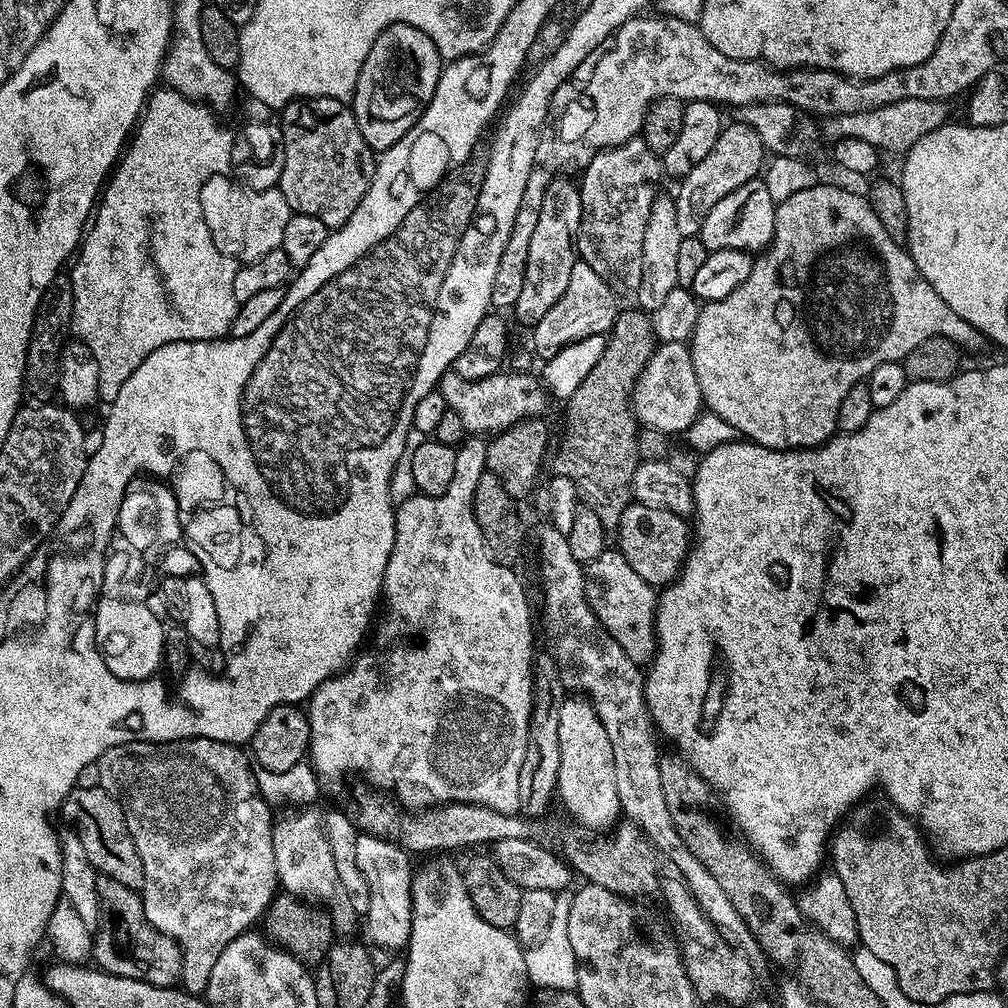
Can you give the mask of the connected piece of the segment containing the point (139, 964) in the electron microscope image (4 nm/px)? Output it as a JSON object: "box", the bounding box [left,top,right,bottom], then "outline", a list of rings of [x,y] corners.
{"box":[91,874,184,988],"outline":[[[103,874],[97,875],[96,881],[102,916],[106,924],[108,920],[108,936],[112,940],[93,939],[91,959],[95,967],[101,972],[134,978],[163,988],[179,985],[184,965],[180,948],[169,936],[150,926],[141,893]]]}

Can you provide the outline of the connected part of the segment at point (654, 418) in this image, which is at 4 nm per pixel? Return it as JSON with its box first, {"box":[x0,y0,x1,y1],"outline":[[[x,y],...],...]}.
{"box":[632,342,704,434],"outline":[[[663,342],[646,362],[632,391],[632,413],[645,428],[669,434],[687,433],[690,422],[698,418],[704,408],[702,390],[698,390],[698,374],[694,374],[692,349],[685,342]]]}

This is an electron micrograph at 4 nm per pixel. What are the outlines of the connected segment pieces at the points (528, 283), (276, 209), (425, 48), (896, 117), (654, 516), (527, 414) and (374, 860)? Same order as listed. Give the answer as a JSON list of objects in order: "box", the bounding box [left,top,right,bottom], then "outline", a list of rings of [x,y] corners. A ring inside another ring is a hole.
[{"box":[514,174,582,326],"outline":[[[561,174],[546,186],[546,198],[542,198],[542,210],[538,214],[538,227],[530,237],[530,250],[526,254],[526,278],[514,309],[514,315],[527,326],[534,326],[562,298],[570,282],[570,270],[574,270],[578,253],[576,239],[582,218],[582,198],[575,179]]]},{"box":[215,186,294,264],"outline":[[[243,186],[224,204],[224,222],[215,235],[218,250],[240,264],[254,262],[254,258],[262,258],[262,254],[270,254],[270,250],[282,246],[282,234],[286,230],[286,222],[294,215],[279,187],[266,190],[254,190]]]},{"box":[350,24,441,153],"outline":[[[391,24],[378,34],[374,46],[370,46],[370,54],[366,54],[362,62],[356,91],[350,101],[358,130],[362,130],[362,138],[366,138],[373,153],[384,153],[415,126],[434,98],[441,71],[440,51],[420,28],[409,24]]]},{"box":[822,98,949,153],"outline":[[[906,98],[902,102],[894,102],[890,106],[878,106],[874,110],[830,116],[823,121],[822,132],[829,136],[829,141],[835,142],[846,136],[862,138],[862,142],[870,142],[870,146],[880,149],[881,153],[907,152],[918,138],[930,134],[930,130],[938,130],[949,123],[949,105],[943,100],[923,100],[922,98]]]},{"box":[614,502,694,586],"outline":[[[635,502],[622,510],[622,520],[614,533],[618,550],[630,562],[630,566],[641,578],[653,586],[667,586],[680,574],[680,567],[688,556],[688,549],[694,539],[693,529],[683,516],[670,510],[662,510],[654,506],[637,504]]]},{"box":[438,370,550,434],"outline":[[[449,370],[444,377],[440,379],[438,390],[446,398],[449,409],[454,414],[458,414],[462,418],[465,433],[468,434],[495,434],[502,432],[504,429],[514,426],[519,420],[531,420],[540,418],[545,415],[544,407],[550,401],[549,393],[545,386],[534,375],[527,376],[524,372],[508,372],[509,370],[501,370],[495,372],[493,376],[487,376],[481,380],[467,380],[462,378],[454,370]]]},{"box":[356,834,413,954],"outline":[[[361,834],[356,848],[358,870],[366,878],[366,890],[370,896],[367,912],[362,924],[368,927],[368,936],[380,948],[396,954],[407,949],[412,929],[412,868],[413,857],[405,852],[395,840],[371,834]]]}]

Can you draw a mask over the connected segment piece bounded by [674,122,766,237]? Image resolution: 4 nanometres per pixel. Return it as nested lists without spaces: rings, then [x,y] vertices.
[[[739,122],[725,123],[710,154],[679,181],[680,189],[674,192],[674,215],[680,237],[699,236],[706,214],[710,214],[726,194],[734,194],[738,186],[746,186],[746,182],[757,179],[763,173],[765,163],[766,149],[762,138],[758,138],[758,130]]]

